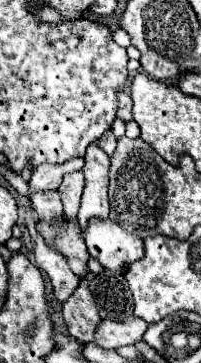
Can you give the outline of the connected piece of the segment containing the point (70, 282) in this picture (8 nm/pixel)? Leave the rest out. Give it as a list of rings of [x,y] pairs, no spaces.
[[[37,235],[33,253],[35,253],[35,259],[37,259],[39,267],[49,275],[49,279],[53,283],[55,297],[59,301],[69,299],[69,295],[73,293],[73,289],[79,283],[79,277],[73,275],[67,259],[65,259],[65,255],[61,255],[55,247],[51,247],[41,235]]]

